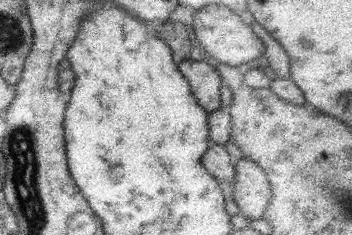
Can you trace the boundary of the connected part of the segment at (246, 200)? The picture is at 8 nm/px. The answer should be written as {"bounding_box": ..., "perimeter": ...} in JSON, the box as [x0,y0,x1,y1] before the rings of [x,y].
{"bounding_box":[226,158,273,219],"perimeter":[[[241,158],[235,165],[235,178],[233,183],[226,191],[231,197],[241,215],[249,219],[261,219],[267,204],[273,195],[269,179],[254,161]]]}

